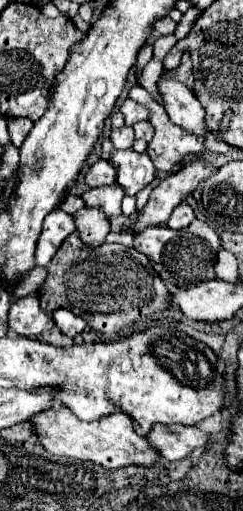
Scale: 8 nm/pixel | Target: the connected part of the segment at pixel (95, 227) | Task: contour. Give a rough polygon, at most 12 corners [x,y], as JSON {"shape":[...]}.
{"shape":[[84,207],[74,213],[86,247],[102,245],[110,233],[104,211]]}

